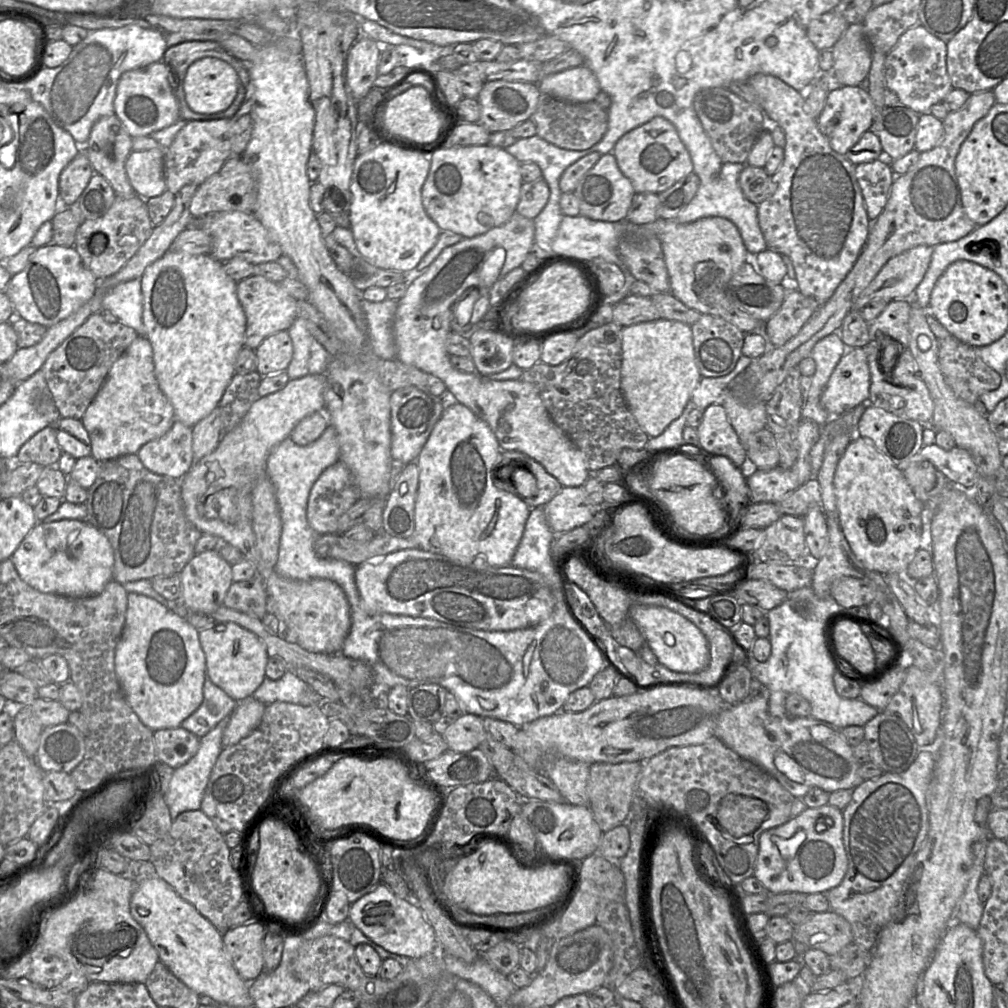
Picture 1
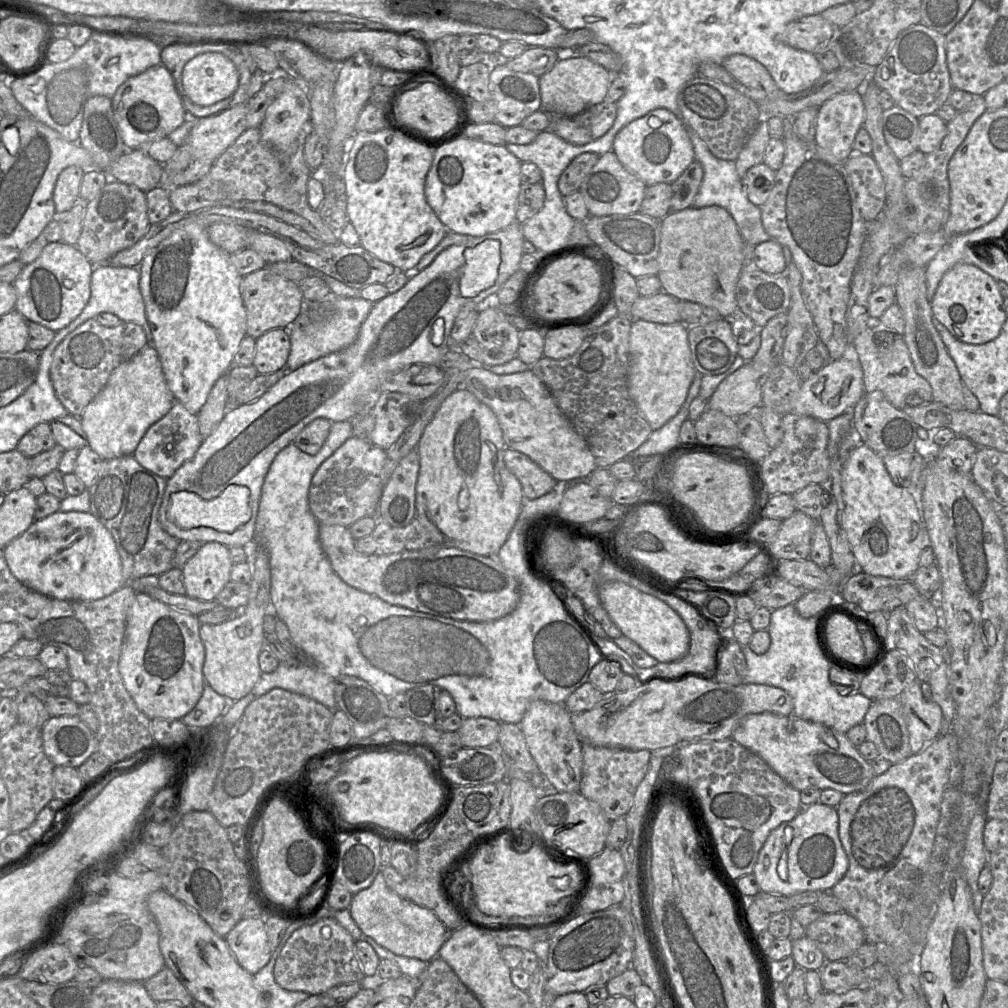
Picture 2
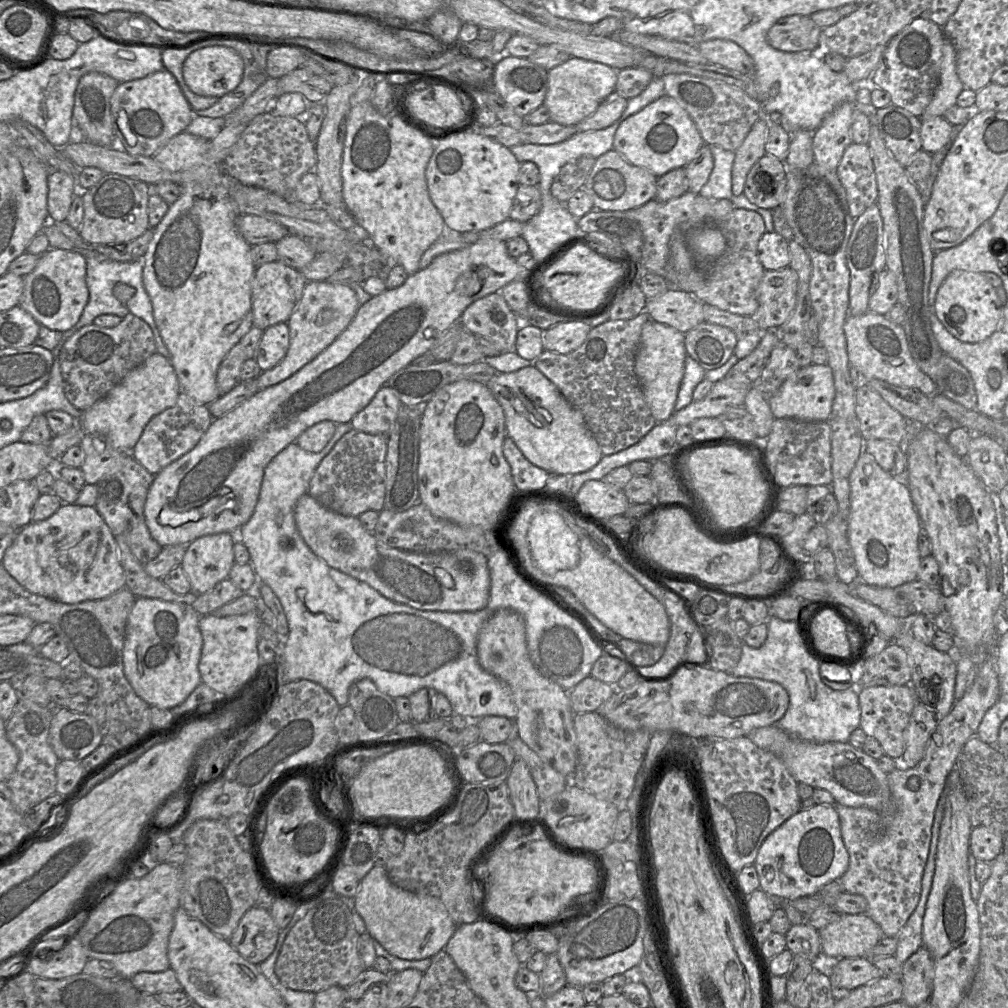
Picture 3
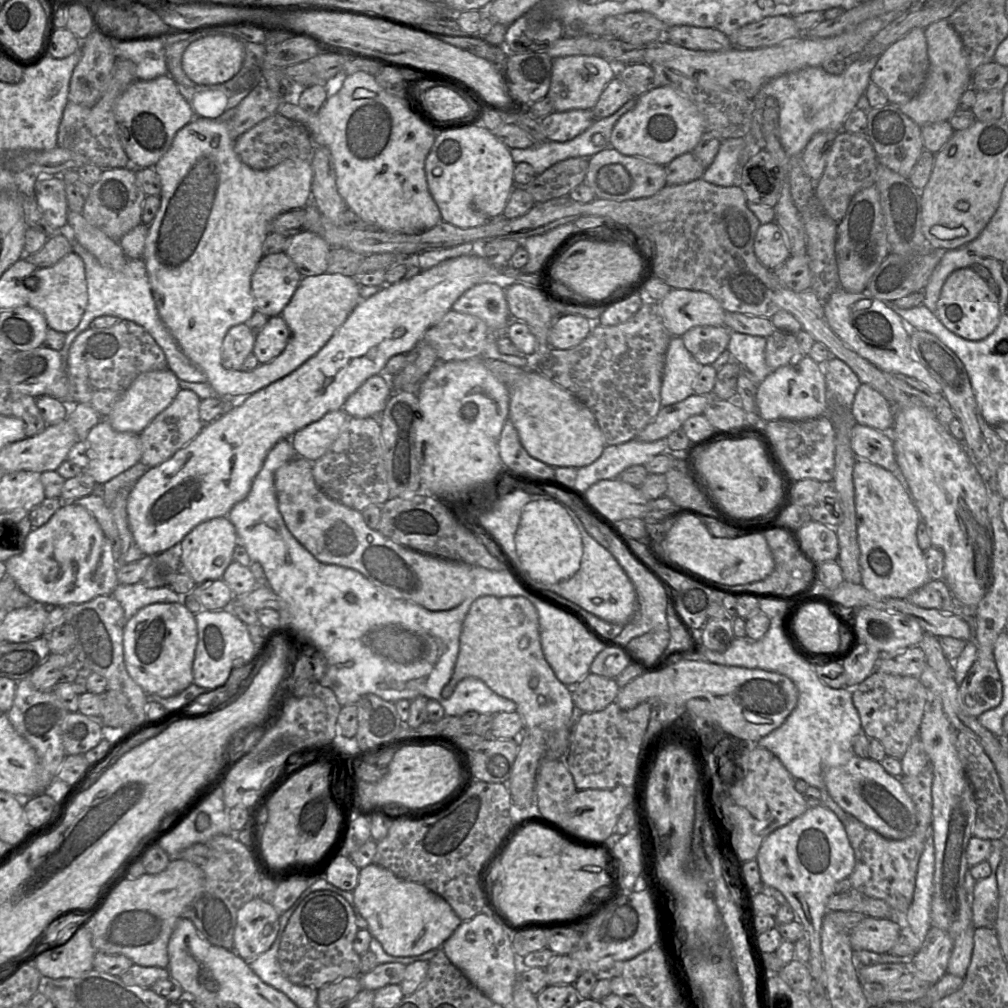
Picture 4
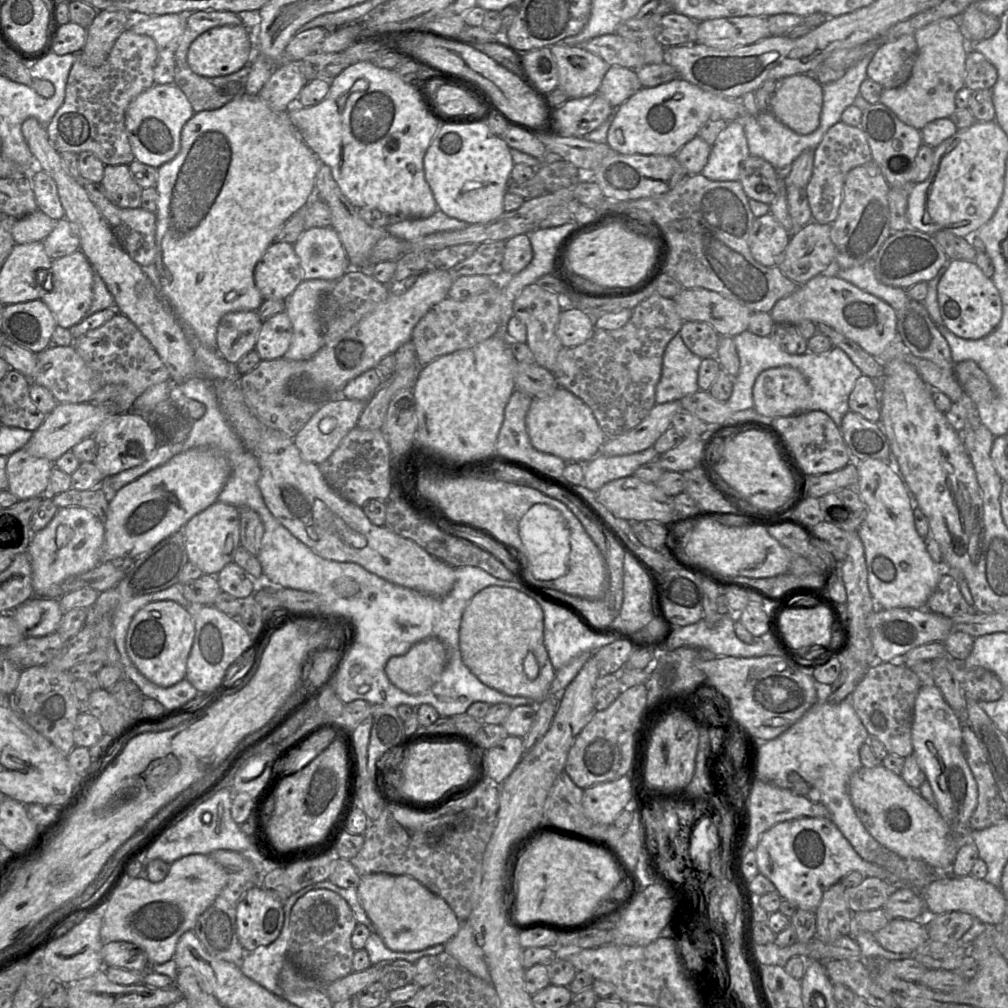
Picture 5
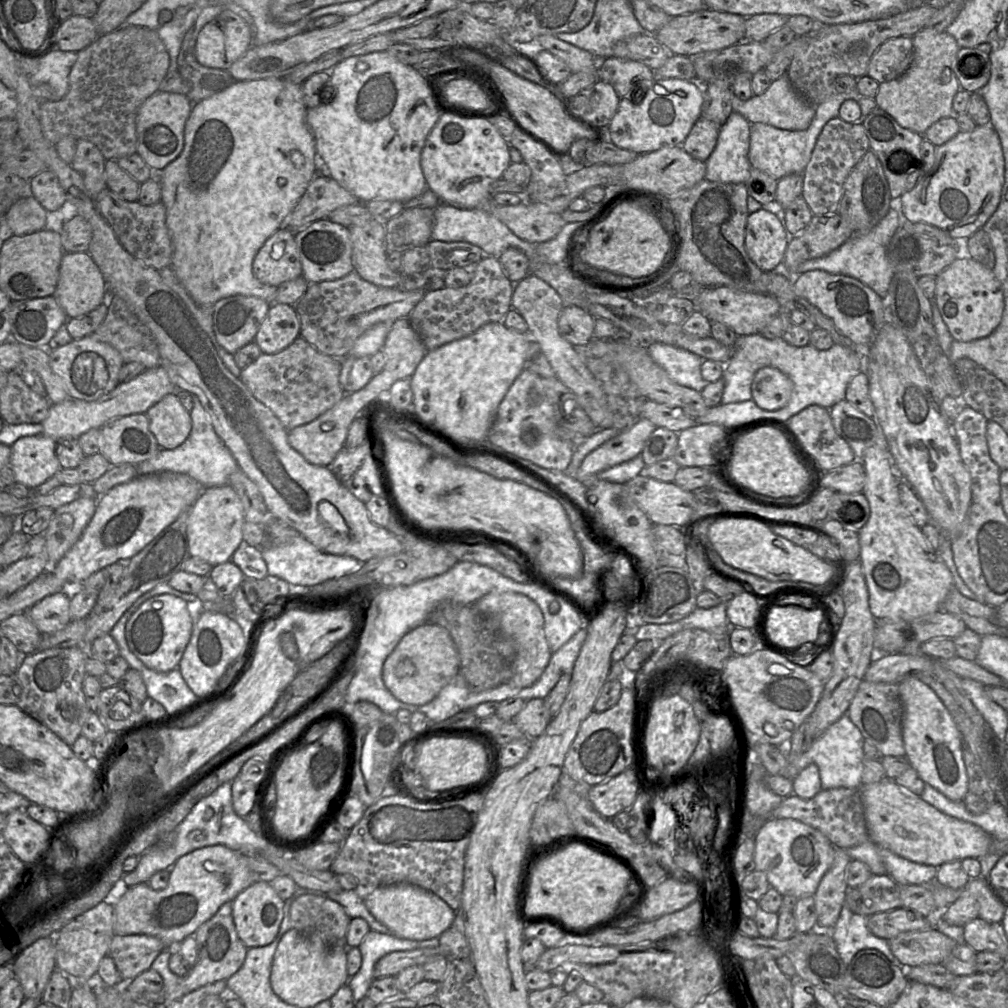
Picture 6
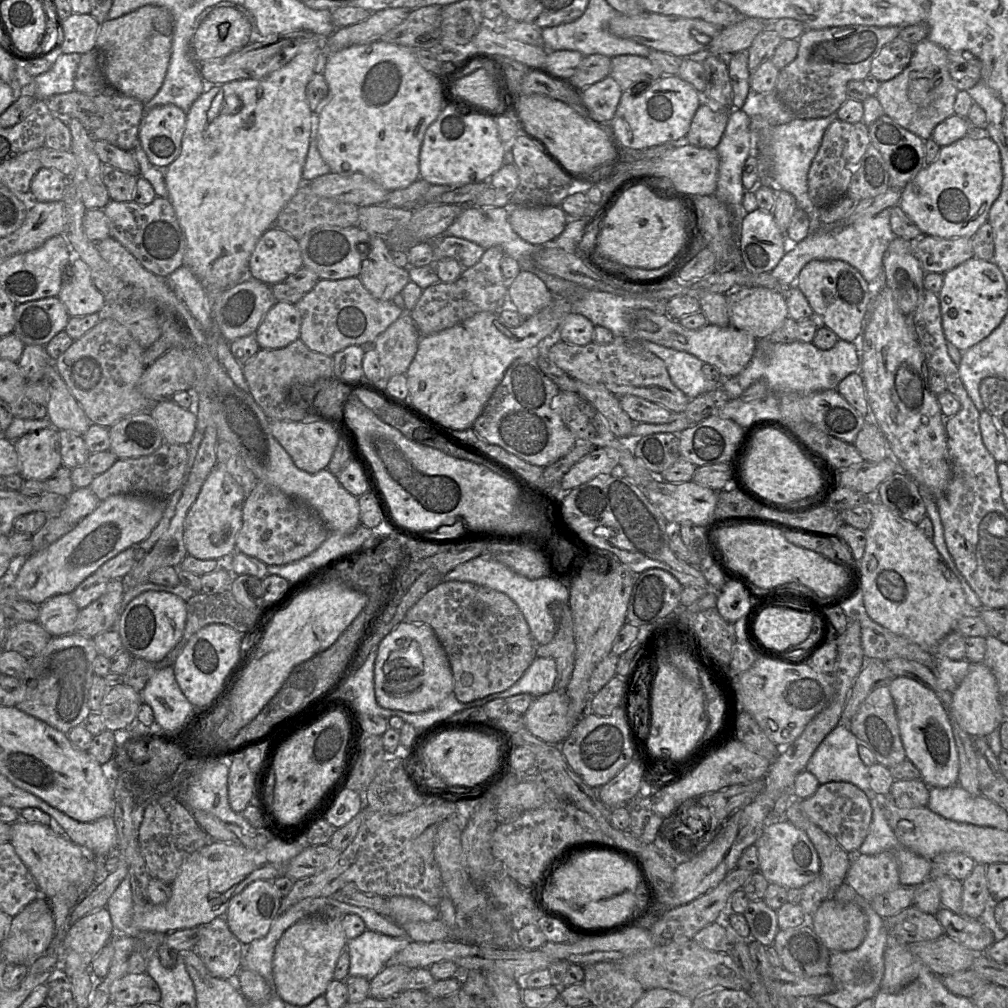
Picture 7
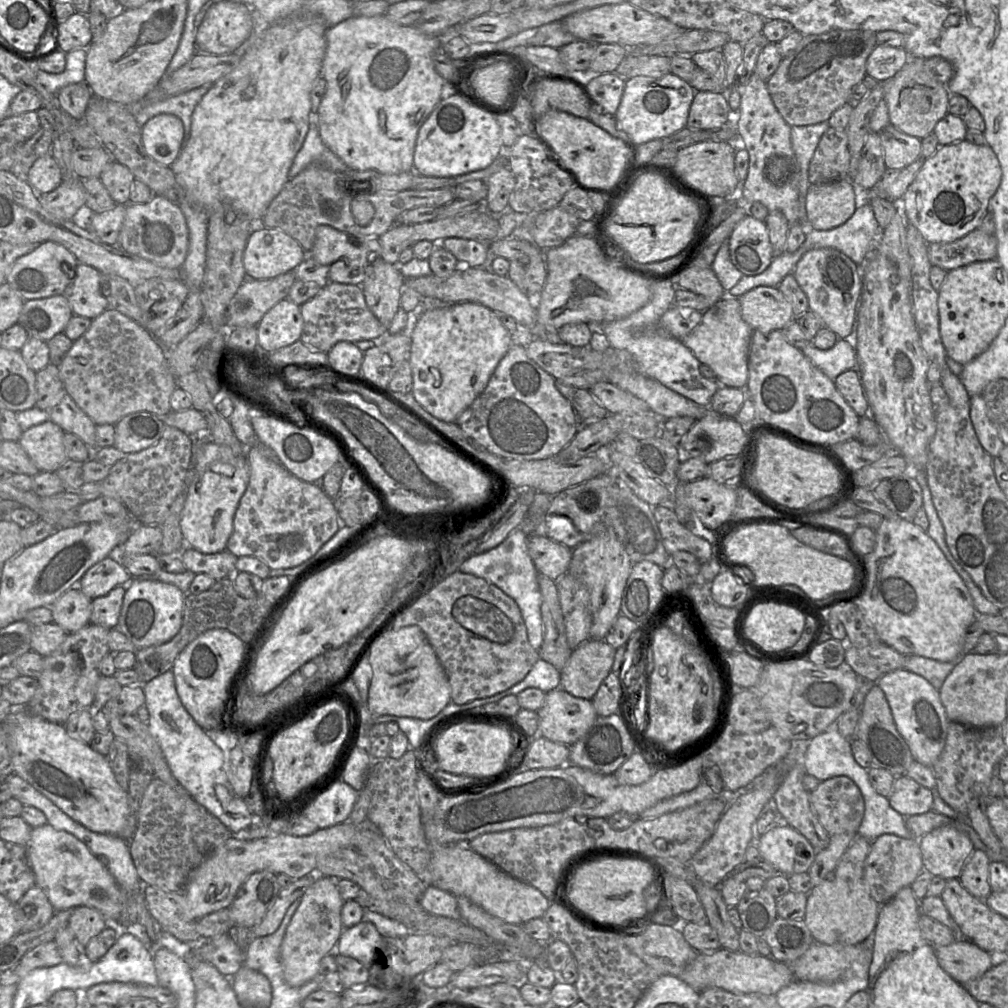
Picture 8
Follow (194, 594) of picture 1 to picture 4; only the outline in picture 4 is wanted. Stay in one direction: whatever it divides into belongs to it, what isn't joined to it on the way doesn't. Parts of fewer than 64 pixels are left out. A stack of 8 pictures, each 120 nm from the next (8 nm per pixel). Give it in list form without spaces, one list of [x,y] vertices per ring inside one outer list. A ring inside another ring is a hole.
[[[227,516],[204,521],[193,528],[179,543],[181,564],[187,568],[196,584],[222,579],[225,570],[234,561],[233,552],[237,545],[236,529]]]

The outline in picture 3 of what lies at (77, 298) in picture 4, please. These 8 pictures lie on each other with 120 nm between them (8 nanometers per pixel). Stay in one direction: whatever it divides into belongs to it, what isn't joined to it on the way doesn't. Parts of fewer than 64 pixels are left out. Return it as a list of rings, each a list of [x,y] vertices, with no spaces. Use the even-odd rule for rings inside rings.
[[[49,248],[33,269],[24,276],[19,305],[42,326],[65,332],[79,320],[89,299],[86,284],[86,258],[80,252]]]

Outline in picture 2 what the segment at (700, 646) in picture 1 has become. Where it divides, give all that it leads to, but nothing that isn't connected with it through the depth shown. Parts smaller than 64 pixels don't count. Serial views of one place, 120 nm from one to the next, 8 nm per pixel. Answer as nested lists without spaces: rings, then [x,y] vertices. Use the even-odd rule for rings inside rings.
[[[618,581],[604,583],[599,589],[599,599],[622,635],[635,642],[658,662],[676,661],[688,653],[689,630],[682,618],[664,601]]]

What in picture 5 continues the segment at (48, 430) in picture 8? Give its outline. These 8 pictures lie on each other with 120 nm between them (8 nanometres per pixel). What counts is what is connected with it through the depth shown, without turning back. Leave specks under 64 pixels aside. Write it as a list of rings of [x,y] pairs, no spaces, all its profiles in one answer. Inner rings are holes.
[[[24,448],[7,457],[8,490],[19,500],[43,497],[48,494],[48,484],[55,462],[35,457]]]

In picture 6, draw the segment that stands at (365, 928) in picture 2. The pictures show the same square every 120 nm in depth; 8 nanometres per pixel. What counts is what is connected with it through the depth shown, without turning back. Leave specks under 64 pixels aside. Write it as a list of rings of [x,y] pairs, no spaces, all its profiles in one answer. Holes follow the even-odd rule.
[[[398,883],[376,888],[368,894],[364,902],[371,914],[382,924],[384,924],[390,933],[404,939],[427,940],[438,938],[453,923],[456,911],[454,911],[444,900],[433,892],[420,886],[410,883]]]

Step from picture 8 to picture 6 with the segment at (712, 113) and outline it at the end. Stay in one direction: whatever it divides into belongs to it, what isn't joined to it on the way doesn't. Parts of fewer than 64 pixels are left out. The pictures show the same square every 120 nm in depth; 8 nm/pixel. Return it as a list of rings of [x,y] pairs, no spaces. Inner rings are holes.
[[[701,116],[684,140],[682,148],[693,158],[706,162],[715,149],[720,127]]]

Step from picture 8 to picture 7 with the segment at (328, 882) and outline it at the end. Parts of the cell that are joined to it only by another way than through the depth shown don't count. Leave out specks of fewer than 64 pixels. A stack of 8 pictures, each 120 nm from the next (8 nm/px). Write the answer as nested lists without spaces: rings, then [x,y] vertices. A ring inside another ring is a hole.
[[[306,916],[289,927],[278,941],[273,957],[273,976],[280,997],[292,1005],[306,1006],[324,995],[348,941],[342,919]]]

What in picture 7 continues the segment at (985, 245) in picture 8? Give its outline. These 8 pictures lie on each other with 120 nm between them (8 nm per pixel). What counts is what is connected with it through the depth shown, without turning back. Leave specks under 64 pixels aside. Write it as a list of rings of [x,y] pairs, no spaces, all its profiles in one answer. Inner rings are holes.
[[[922,235],[911,240],[914,255],[925,272],[945,273],[974,257],[971,238]]]

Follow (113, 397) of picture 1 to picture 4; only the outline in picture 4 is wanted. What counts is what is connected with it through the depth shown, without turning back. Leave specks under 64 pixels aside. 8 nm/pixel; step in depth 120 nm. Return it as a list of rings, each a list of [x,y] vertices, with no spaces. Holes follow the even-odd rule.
[[[169,368],[141,373],[115,402],[108,417],[102,420],[107,420],[118,432],[140,434],[172,403],[179,390],[179,379]]]

